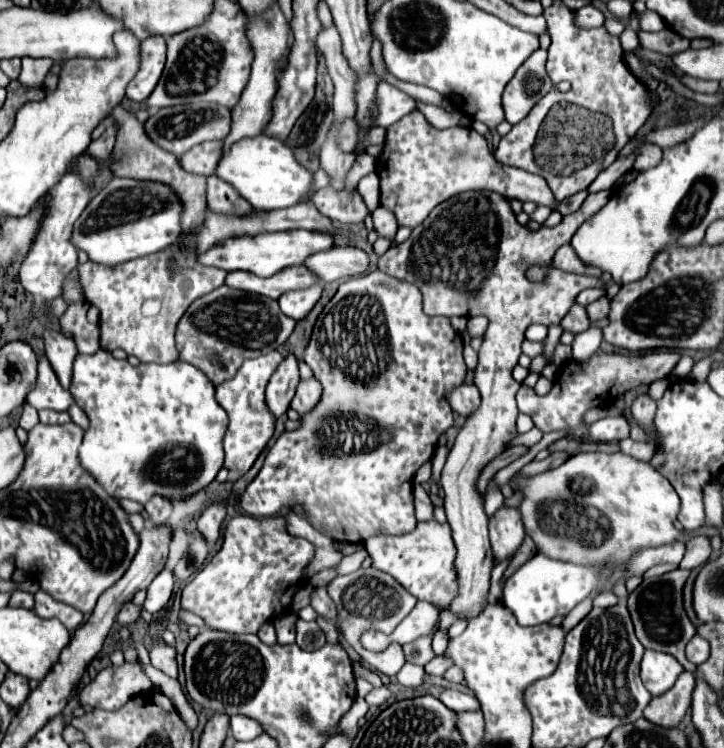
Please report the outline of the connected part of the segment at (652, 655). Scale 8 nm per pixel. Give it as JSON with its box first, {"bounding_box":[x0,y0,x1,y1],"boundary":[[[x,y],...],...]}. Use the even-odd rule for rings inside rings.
{"bounding_box":[641,651,683,695],"boundary":[[[645,651],[641,661],[641,677],[649,693],[653,695],[665,693],[675,685],[681,673],[683,673],[683,665],[679,665],[675,657],[669,657],[669,653]]]}

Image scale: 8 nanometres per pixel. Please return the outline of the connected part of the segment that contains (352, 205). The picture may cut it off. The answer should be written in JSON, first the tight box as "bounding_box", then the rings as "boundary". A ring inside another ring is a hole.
{"bounding_box":[311,187,367,223],"boundary":[[[325,187],[315,191],[311,201],[319,209],[319,213],[339,223],[361,223],[367,215],[367,205],[355,189],[337,191],[333,187]]]}

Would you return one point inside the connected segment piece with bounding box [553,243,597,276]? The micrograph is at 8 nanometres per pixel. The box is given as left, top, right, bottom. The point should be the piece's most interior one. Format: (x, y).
(565, 258)

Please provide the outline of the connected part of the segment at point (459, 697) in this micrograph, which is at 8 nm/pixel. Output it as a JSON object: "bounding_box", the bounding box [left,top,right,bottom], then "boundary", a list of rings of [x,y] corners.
{"bounding_box":[439,689,481,713],"boundary":[[[445,689],[439,697],[449,709],[453,709],[455,713],[461,713],[461,711],[479,711],[481,705],[479,701],[473,697],[473,695],[467,695],[467,693],[461,693],[457,689]]]}

